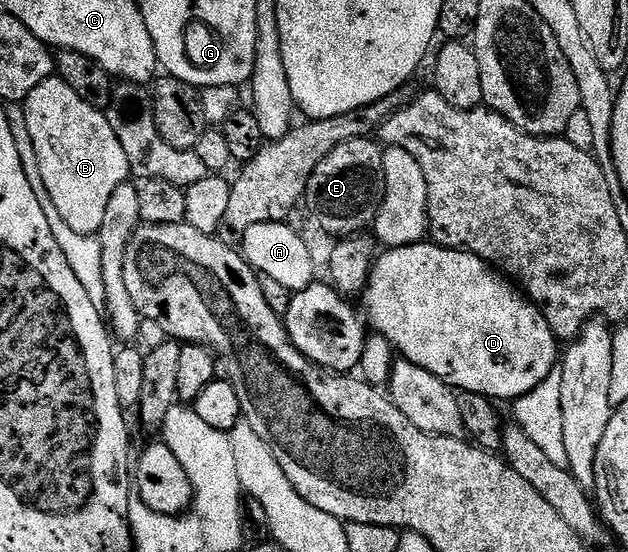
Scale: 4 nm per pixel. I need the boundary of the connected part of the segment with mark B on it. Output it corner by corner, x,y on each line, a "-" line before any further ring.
59,77
42,81
42,85
38,85
38,89
34,89
34,93
28,95
22,106
26,113
26,129
30,129
30,141
34,141
34,153
38,153
38,169
42,169
42,181
46,184
46,190
50,192
50,201
54,201
58,214
65,219
66,225
70,225
70,229
74,229
74,233
96,235
101,225
104,224
106,205
110,201
110,197
114,197
114,189
118,185
129,182
130,179
126,152
122,150
122,144
118,142
118,137
114,137
114,129
110,129
107,114
99,107
86,105
86,101
82,101
82,97
78,97
78,93
74,93
74,89
70,89
70,85
66,85

